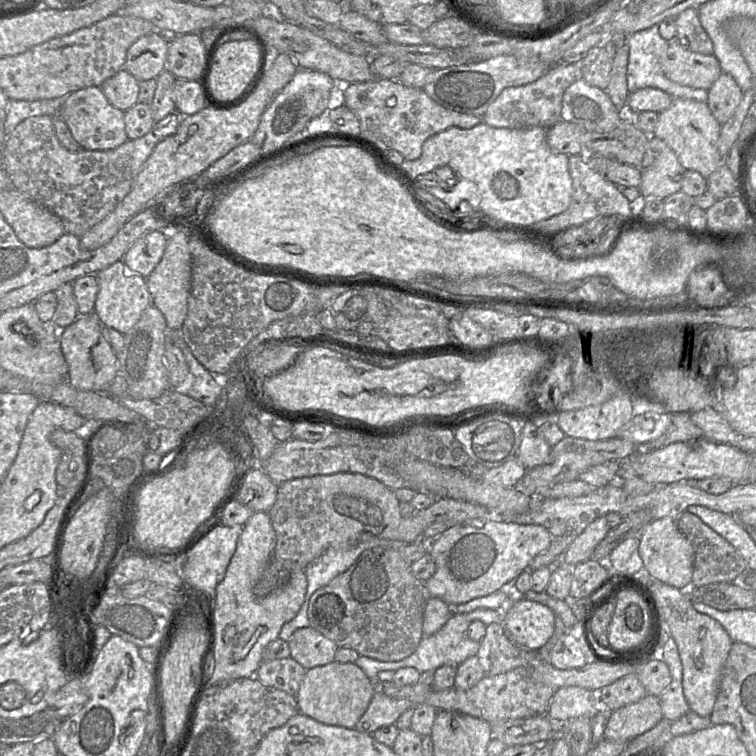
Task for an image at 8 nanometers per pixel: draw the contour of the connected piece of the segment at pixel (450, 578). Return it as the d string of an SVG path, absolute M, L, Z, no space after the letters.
M495 516L484 519L480 527L454 525L429 547L436 570L425 582L427 596L456 606L500 589L509 589L513 594L512 582L528 569L537 555L549 547L551 541L552 535L541 525L505 522Z

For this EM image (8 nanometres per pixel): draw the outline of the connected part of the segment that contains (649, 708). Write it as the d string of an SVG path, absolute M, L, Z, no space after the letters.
M646 694L638 702L609 713L604 739L612 742L628 742L652 729L662 718L659 697Z

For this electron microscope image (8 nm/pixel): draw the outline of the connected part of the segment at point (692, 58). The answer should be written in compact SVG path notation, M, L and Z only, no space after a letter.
M669 42L665 55L660 60L663 74L672 82L694 89L708 90L723 73L719 61L714 55L703 55L684 48L679 42Z

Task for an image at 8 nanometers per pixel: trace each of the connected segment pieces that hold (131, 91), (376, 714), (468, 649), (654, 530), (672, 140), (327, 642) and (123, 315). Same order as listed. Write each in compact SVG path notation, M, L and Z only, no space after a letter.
M125 68L108 78L101 88L108 101L124 112L138 103L139 81Z
M376 691L354 729L371 734L382 726L395 724L402 713L414 706L416 705L407 699L395 699Z
M480 608L467 613L453 614L438 632L423 637L415 652L403 660L383 662L366 656L359 656L355 663L371 680L374 680L377 677L377 674L381 671L390 670L396 672L396 670L406 667L415 668L420 673L429 670L435 671L443 665L453 665L458 667L469 657L477 655L479 651L481 641L473 641L467 635L469 625L476 620L483 622L486 626L493 622L502 623L502 610Z
M668 516L653 519L643 527L639 539L639 554L643 567L654 579L681 590L689 589L693 574L694 550L679 530L676 520Z
M673 98L671 105L658 116L654 136L665 141L686 170L699 172L707 179L720 165L718 140L720 124L707 104L683 98Z
M310 626L297 629L288 643L290 656L305 670L333 662L338 650L335 642Z
M119 260L96 274L99 291L96 296L94 312L102 325L125 335L139 321L145 309L151 304L146 278L133 272Z

